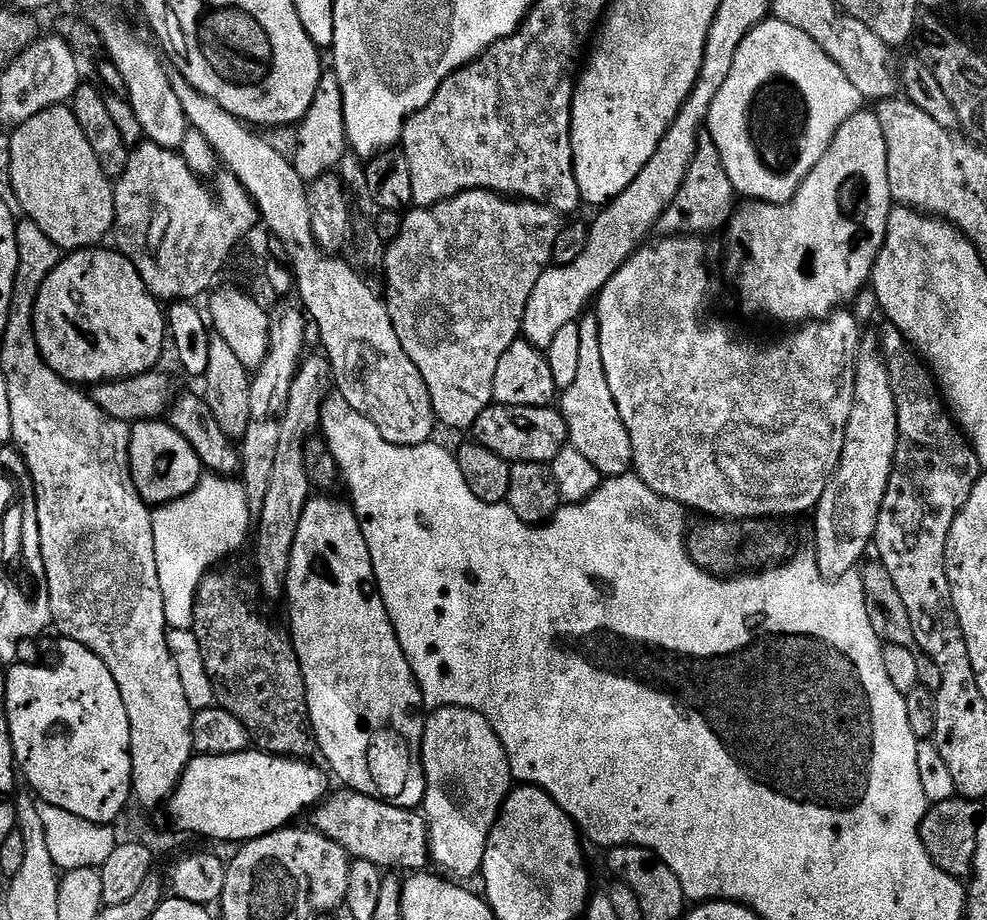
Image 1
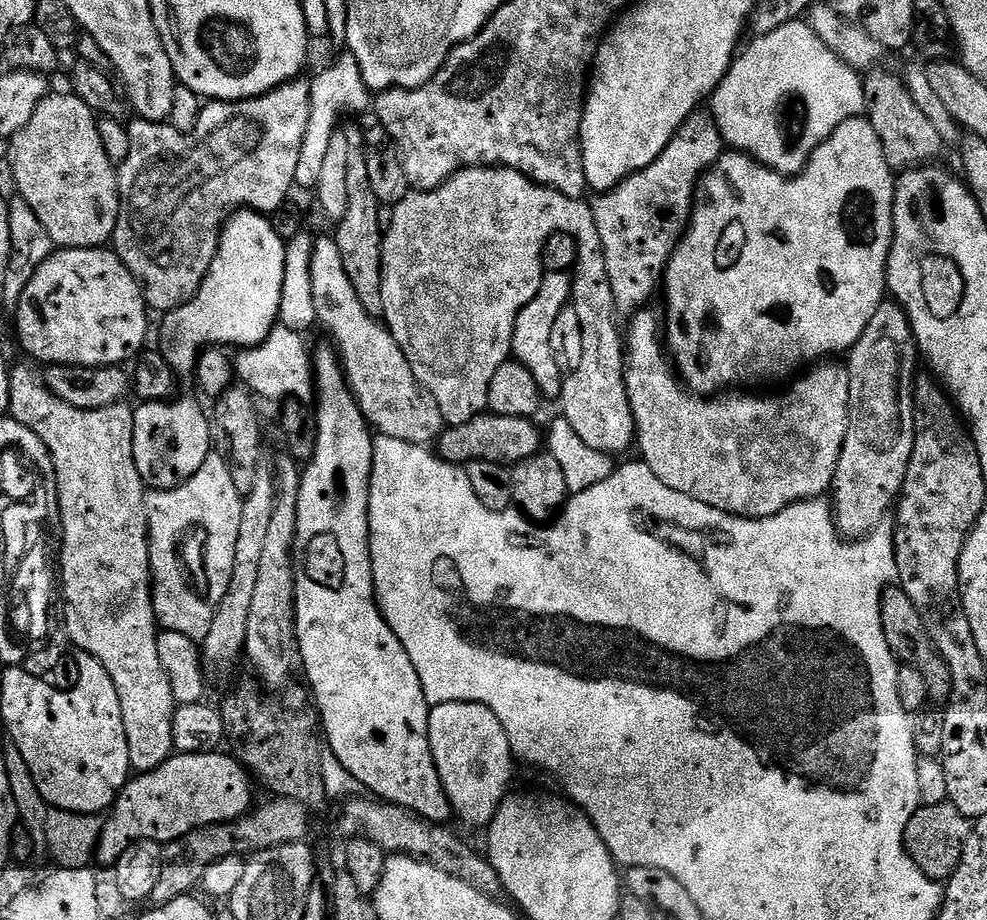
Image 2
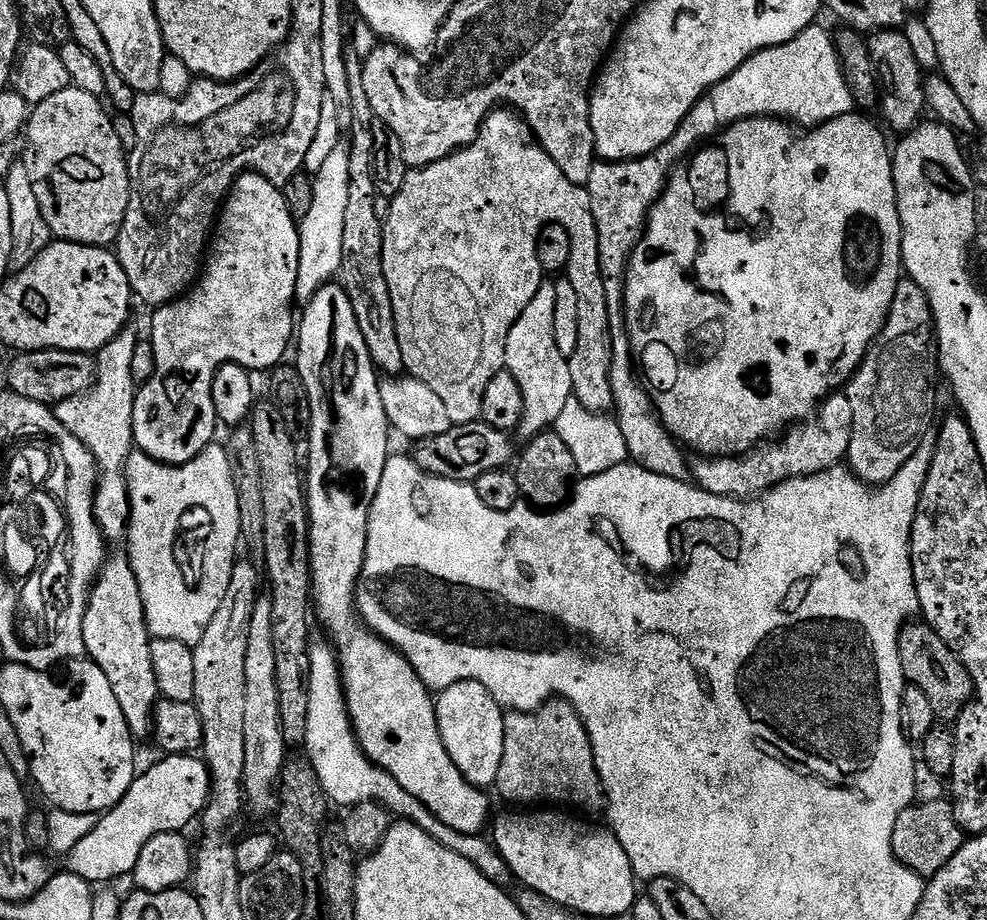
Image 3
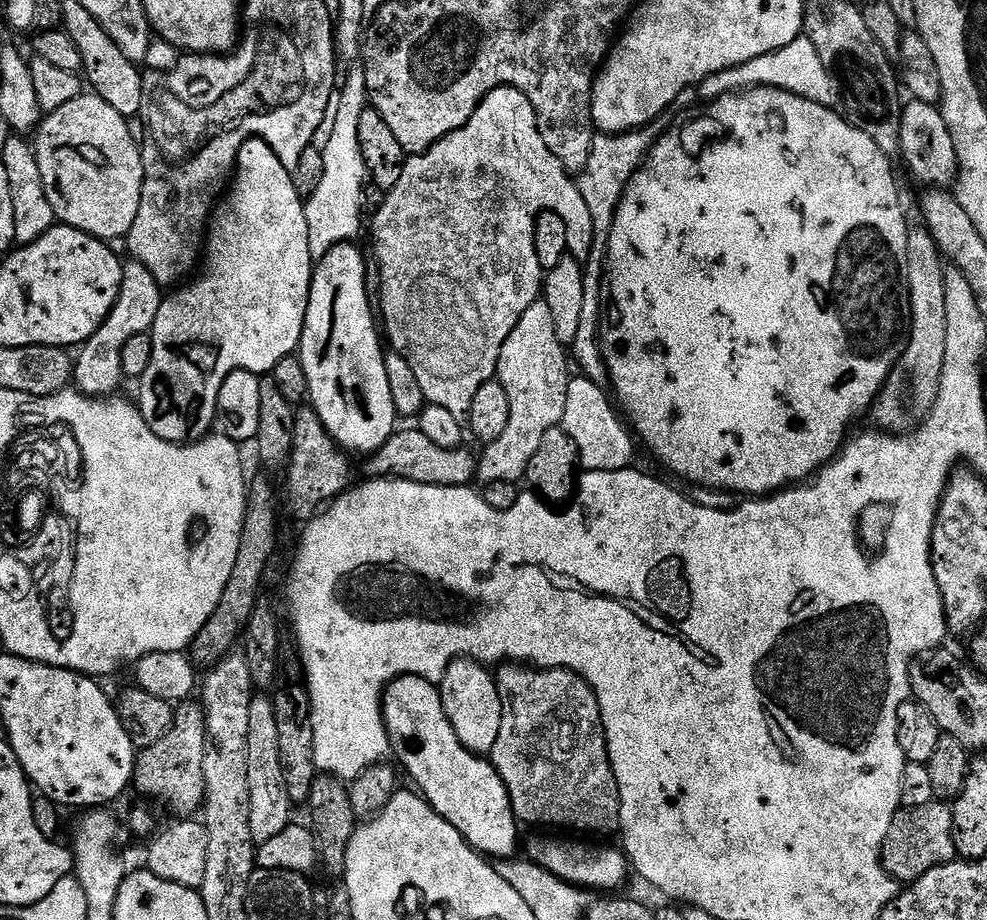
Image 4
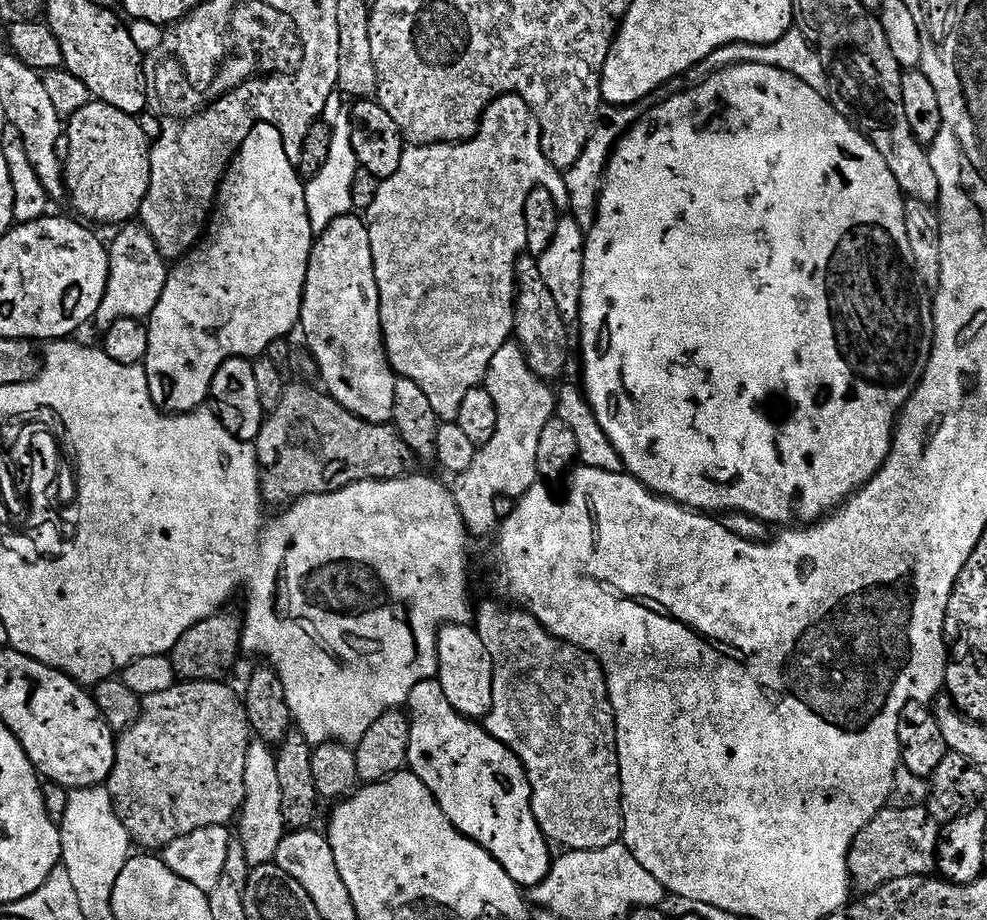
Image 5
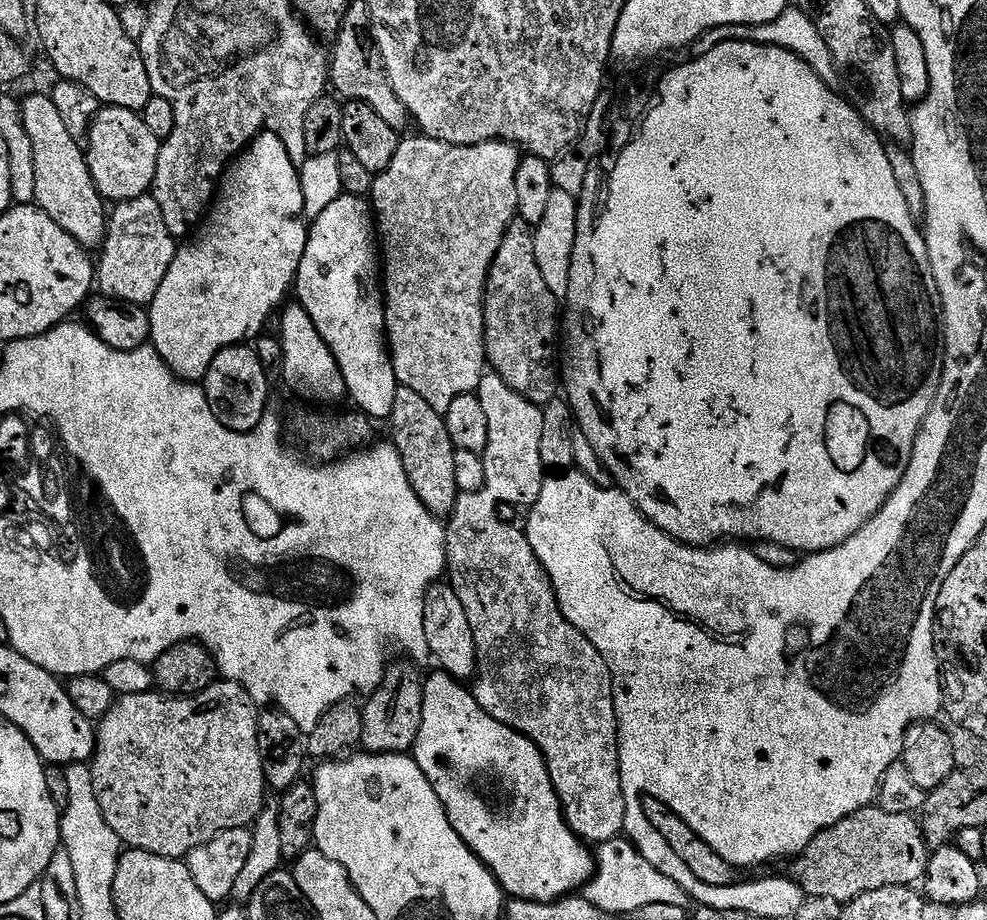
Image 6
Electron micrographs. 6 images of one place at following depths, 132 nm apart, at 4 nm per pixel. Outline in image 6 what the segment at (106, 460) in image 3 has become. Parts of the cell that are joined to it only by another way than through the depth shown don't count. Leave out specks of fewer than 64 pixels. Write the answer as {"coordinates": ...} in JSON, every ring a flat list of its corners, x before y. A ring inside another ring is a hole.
{"coordinates":[[152,195,119,201,111,209,100,260,98,256,99,295,131,304,151,305,158,286,162,286,162,278,166,278,166,270,170,270,170,262,174,262,177,247,177,237,170,234,166,218,162,218,162,206,158,206]]}

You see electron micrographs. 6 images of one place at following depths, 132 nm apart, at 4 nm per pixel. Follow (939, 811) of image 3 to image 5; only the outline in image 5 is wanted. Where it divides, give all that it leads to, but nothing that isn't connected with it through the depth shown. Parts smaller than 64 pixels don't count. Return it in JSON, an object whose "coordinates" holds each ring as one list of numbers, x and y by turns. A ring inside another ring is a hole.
{"coordinates":[[885,807,858,834,848,855,848,871,852,883,861,893,876,892,898,878,926,876,937,871,936,851,942,828,928,813,927,807]]}

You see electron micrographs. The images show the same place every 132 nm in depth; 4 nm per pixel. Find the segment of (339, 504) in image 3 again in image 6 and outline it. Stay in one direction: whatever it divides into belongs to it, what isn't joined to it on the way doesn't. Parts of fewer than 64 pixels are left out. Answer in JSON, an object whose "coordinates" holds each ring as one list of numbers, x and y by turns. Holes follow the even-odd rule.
{"coordinates":[[341,194,337,200,330,202,330,206,326,206,326,210,322,210,322,214,318,214,318,218,311,221,306,250,302,254,302,262,298,266,298,274,296,275,296,283,294,285,294,296,306,310,306,314,310,314,310,318,314,318,314,326,318,326,318,334,322,334,326,346,330,346,330,354,334,354,334,358,338,362,338,370,342,370,342,378,348,387,348,396,350,400,356,403,353,405,359,411,363,412,365,416,371,418,373,421,379,422,379,420,387,421,391,417,392,411,394,410,394,394,398,385,384,331,384,294,381,281,378,279,378,248,376,244,375,246,372,245,372,236,374,240,374,215,372,205,365,197],[436,670,432,677,427,677,424,680,422,726,418,730,414,758,418,762,422,774,426,774,430,786,434,786,434,794,438,794,438,798,446,810,446,814,450,818,450,826,454,826,454,830,462,838,462,842,466,842,468,849,492,871,492,876,500,883,500,887,509,897,518,900,537,900,550,904,553,900,562,900,579,893,584,885,592,879,594,875,593,853,592,856,588,853,590,851,589,845,572,833,572,827,565,820,560,797,556,795,556,788,552,784,548,773,548,764,540,752,540,747,530,738,526,738,520,732,515,732,510,726,490,718,490,714,486,714,486,710,482,710,482,706,478,706,473,689,454,679,449,672]]}

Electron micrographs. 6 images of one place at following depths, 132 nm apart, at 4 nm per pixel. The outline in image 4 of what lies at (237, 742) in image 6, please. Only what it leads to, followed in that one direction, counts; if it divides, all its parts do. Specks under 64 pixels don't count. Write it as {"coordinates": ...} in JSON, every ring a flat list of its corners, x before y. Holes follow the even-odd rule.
{"coordinates":[[181,703,175,709,170,730,166,730,154,746,143,749,136,757,134,788,142,795,165,804,176,818,195,817,204,803,204,710,199,703,192,703]]}

